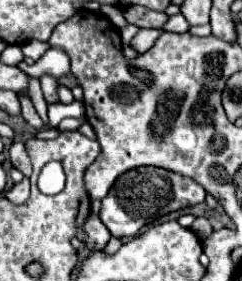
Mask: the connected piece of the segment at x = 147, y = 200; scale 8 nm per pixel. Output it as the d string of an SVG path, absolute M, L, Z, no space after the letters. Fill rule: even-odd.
M137 167L127 173L123 173L107 193L107 197L101 201L101 221L109 229L109 233L117 239L131 239L137 235L137 231L153 223L157 217L167 215L171 211L191 207L195 203L205 201L205 189L197 185L193 179L183 177L179 173L159 169L159 167Z

